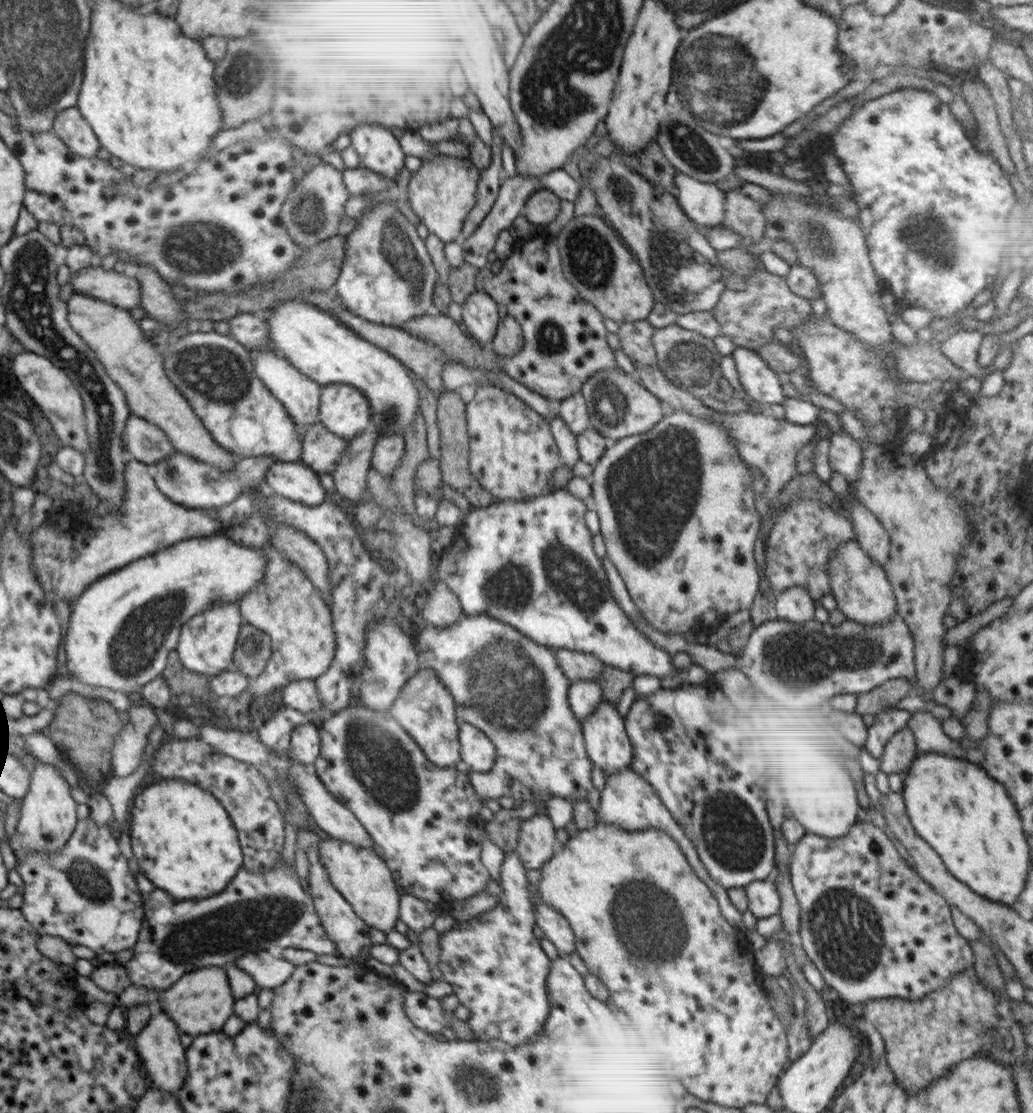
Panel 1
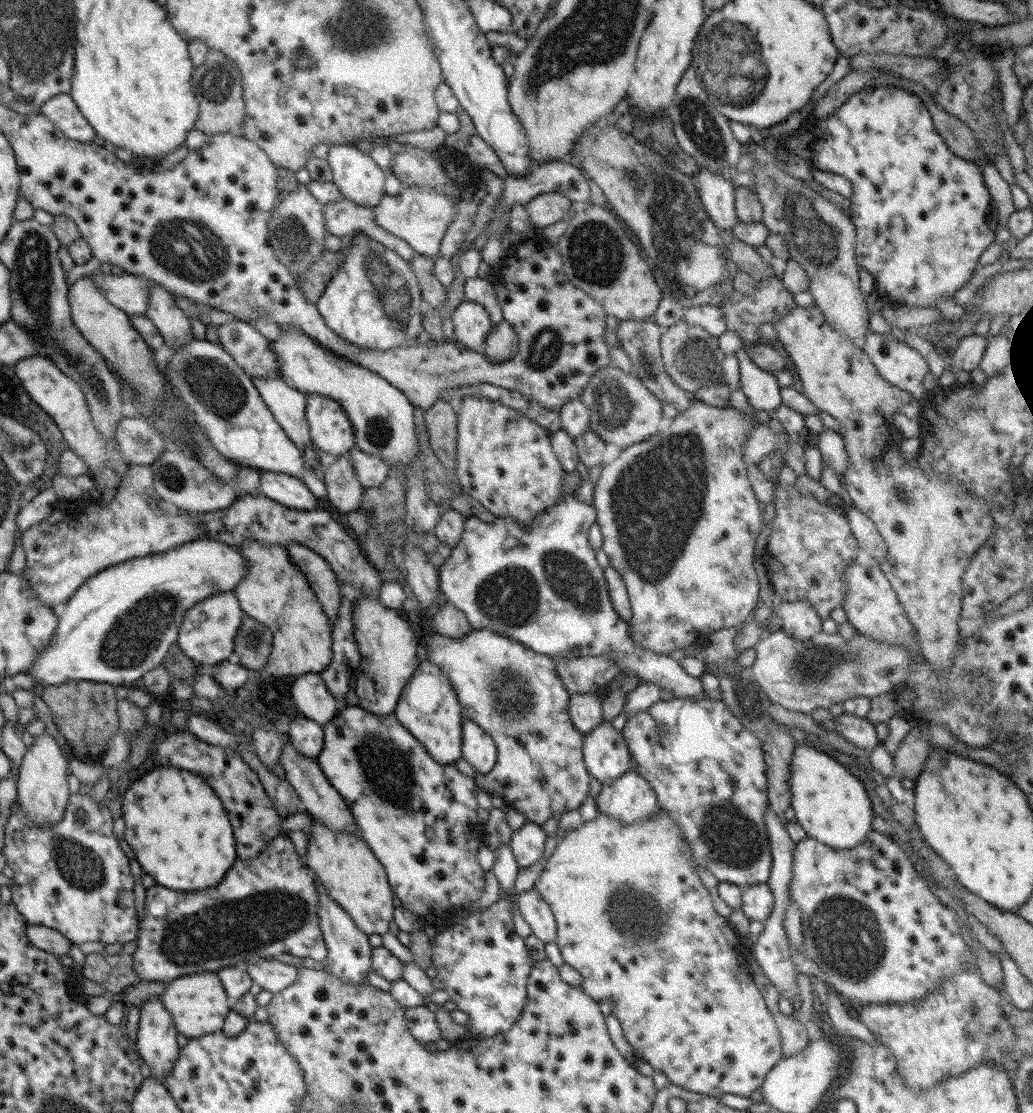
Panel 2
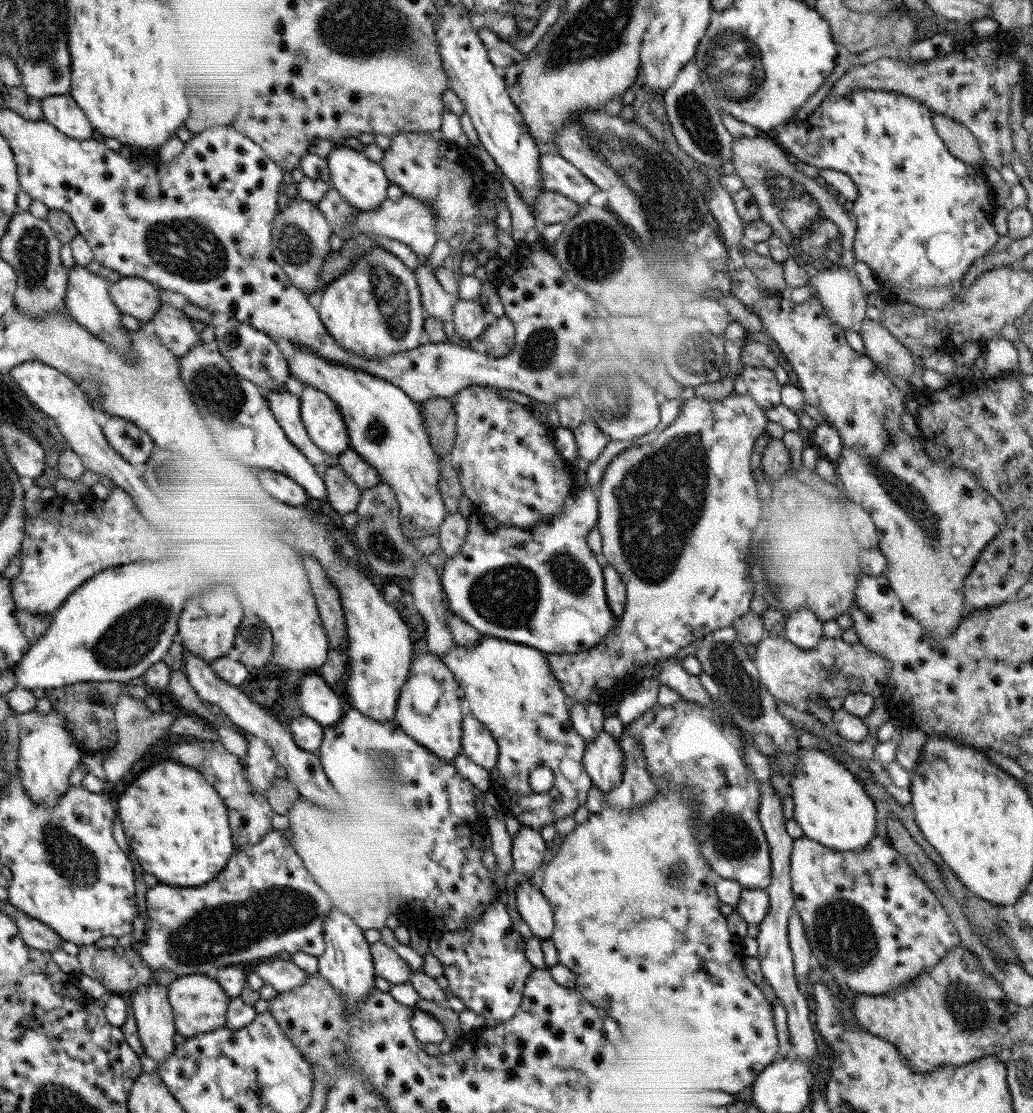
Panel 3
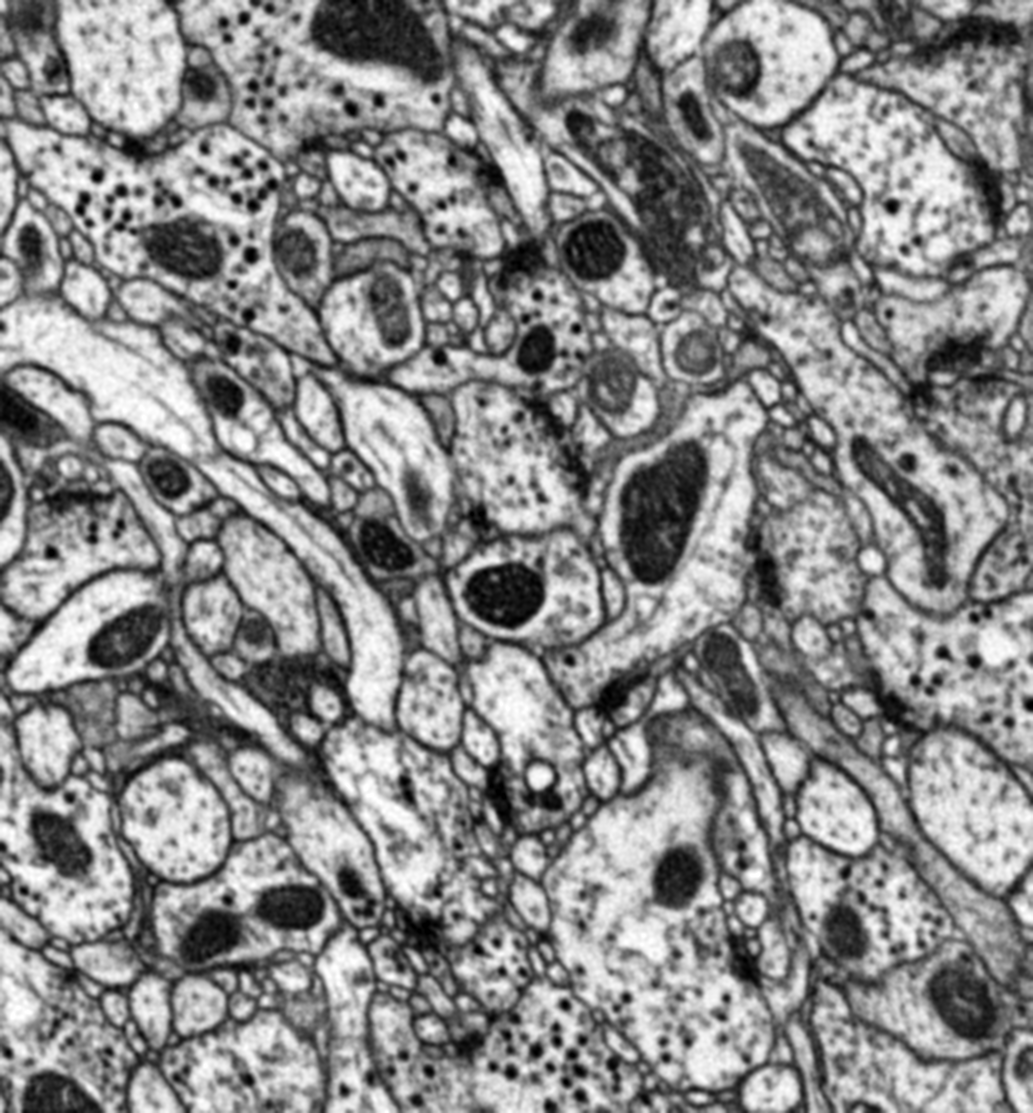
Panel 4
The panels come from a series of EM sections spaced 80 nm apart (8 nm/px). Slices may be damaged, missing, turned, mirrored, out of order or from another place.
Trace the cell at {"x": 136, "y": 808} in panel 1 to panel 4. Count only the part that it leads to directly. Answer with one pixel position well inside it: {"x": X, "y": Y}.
{"x": 180, "y": 826}

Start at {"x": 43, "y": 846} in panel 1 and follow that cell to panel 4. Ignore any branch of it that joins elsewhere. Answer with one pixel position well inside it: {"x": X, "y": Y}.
{"x": 49, "y": 742}

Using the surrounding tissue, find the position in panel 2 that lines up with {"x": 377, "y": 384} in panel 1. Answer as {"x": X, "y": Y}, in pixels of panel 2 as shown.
{"x": 365, "y": 401}

